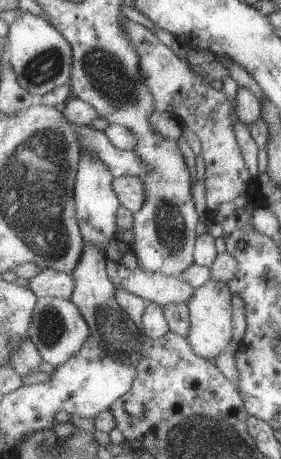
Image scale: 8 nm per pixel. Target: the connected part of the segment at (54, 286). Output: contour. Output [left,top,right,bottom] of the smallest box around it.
[30,269,76,300]

